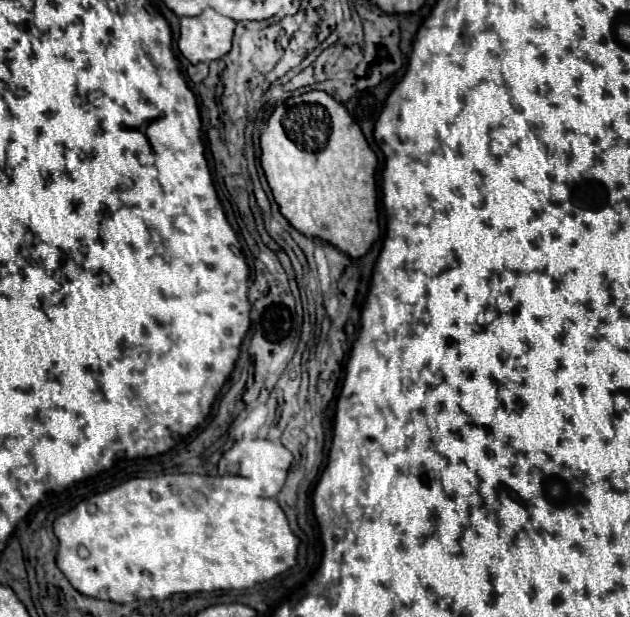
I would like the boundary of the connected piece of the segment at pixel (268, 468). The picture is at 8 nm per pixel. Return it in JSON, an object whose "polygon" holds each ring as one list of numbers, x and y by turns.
{"polygon":[[242,439,236,441,230,451,226,451,218,463,218,473,220,475,240,475,240,477,250,477,266,487,266,497,276,497,280,487,286,481,288,469,292,465,292,453,278,441,266,441,266,439]]}

